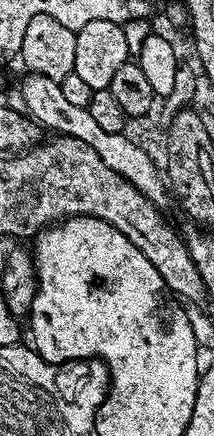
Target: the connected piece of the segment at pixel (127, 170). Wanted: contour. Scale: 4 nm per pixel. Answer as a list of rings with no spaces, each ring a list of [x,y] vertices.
[[[32,74],[26,75],[26,77],[21,84],[21,100],[25,103],[23,108],[41,125],[42,129],[49,131],[50,128],[50,133],[79,138],[79,142],[87,142],[87,146],[91,146],[91,150],[95,150],[95,154],[99,154],[99,158],[103,158],[103,163],[111,166],[111,170],[115,170],[123,178],[127,178],[127,182],[131,182],[131,186],[135,186],[135,190],[142,192],[153,204],[164,205],[167,184],[163,179],[163,172],[158,161],[156,164],[135,141],[128,140],[125,132],[111,134],[108,130],[102,130],[95,122],[95,118],[91,118],[88,108],[71,106],[71,102],[67,102],[58,81]]]

